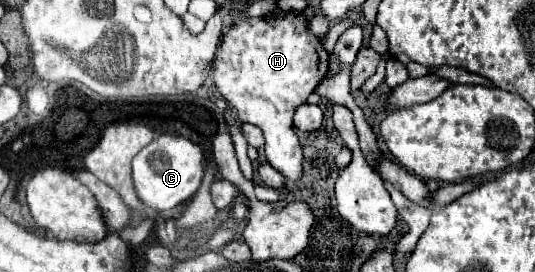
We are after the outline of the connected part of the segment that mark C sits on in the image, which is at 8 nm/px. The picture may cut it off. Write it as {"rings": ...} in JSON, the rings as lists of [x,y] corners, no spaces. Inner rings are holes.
{"rings":[[[160,135],[132,159],[132,179],[140,203],[154,211],[170,211],[192,199],[204,175],[204,155],[198,145],[186,137]]]}

